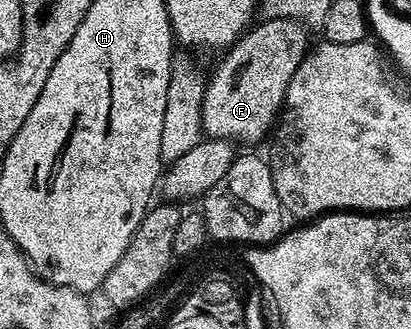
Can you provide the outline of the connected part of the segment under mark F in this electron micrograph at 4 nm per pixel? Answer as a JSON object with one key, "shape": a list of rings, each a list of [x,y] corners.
{"shape":[[[263,19],[252,24],[230,49],[202,86],[203,132],[222,141],[259,141],[272,132],[289,91],[293,71],[309,51],[308,30],[299,21]]]}

